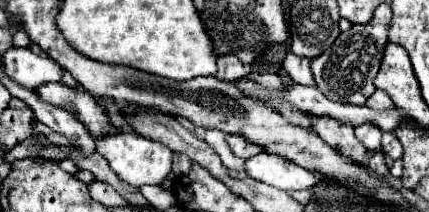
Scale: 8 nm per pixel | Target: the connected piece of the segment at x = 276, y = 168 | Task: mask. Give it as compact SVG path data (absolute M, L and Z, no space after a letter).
M255 154L247 160L247 174L259 182L275 186L279 190L309 190L319 184L317 176L309 170L287 162L285 158L275 158L271 154Z

